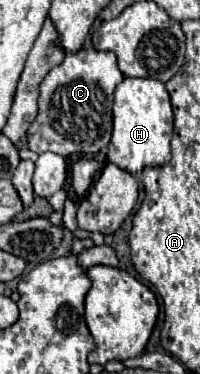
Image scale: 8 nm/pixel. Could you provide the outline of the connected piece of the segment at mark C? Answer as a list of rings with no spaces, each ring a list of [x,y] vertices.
[[[80,49],[78,53],[68,53],[60,65],[56,65],[40,85],[38,117],[28,129],[28,147],[32,151],[58,153],[90,153],[96,155],[100,149],[108,147],[112,131],[112,105],[114,89],[124,79],[116,65],[116,55],[112,51]]]

